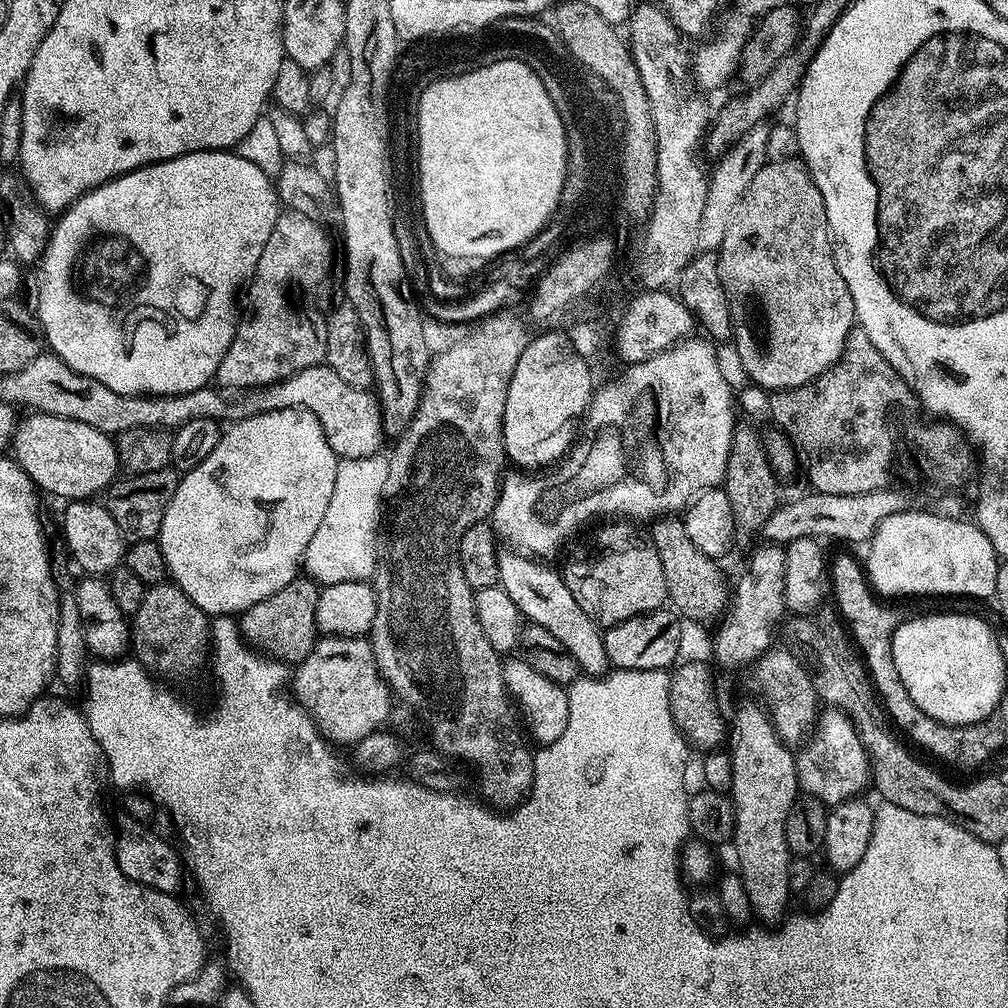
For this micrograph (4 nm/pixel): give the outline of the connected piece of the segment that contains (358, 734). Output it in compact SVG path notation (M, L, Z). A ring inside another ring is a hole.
M329 636L317 639L312 652L301 660L294 672L294 690L300 694L299 701L311 712L317 727L331 741L341 740L344 744L355 745L379 729L384 719L392 712L394 693L389 688L376 665L371 643L362 636Z

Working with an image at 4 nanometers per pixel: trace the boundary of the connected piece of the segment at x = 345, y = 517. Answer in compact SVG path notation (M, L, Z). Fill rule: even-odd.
M380 454L337 463L330 506L326 506L326 515L318 525L314 538L310 538L310 546L306 546L302 565L303 571L317 584L371 581L375 577L387 473L387 459Z

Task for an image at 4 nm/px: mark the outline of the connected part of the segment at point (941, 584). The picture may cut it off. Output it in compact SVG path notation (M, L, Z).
M900 513L880 525L870 547L866 575L881 597L996 595L1001 561L988 535L971 519Z

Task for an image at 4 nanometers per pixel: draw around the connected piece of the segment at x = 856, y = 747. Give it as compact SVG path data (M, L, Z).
M828 710L828 713L821 715L818 720L818 729L815 734L803 745L802 751L796 756L796 778L799 787L805 793L814 798L818 798L823 804L835 806L843 800L850 800L861 795L860 792L870 784L870 769L868 766L868 756L864 753L860 739L856 734L856 729L849 723L844 714L838 710Z

